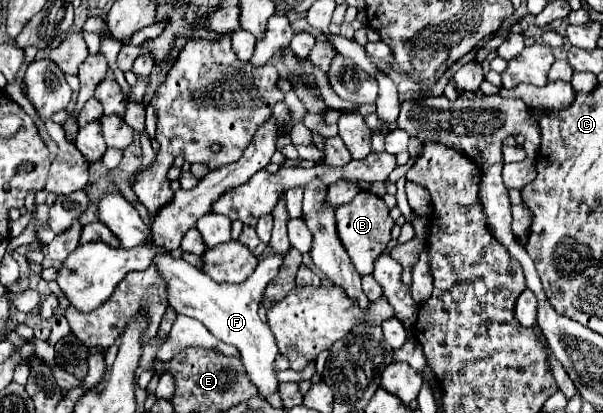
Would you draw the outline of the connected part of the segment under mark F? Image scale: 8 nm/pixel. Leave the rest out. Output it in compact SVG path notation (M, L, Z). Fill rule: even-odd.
M168 253L156 257L156 267L168 283L168 303L176 309L176 313L198 319L222 343L234 345L242 355L246 373L250 375L252 383L258 387L262 397L268 397L270 393L278 391L278 381L274 377L274 359L278 355L278 347L272 331L258 317L258 303L262 299L264 287L278 275L284 259L286 255L274 253L262 259L256 271L244 283L230 285L212 281L206 273L198 271L184 259L172 259Z

